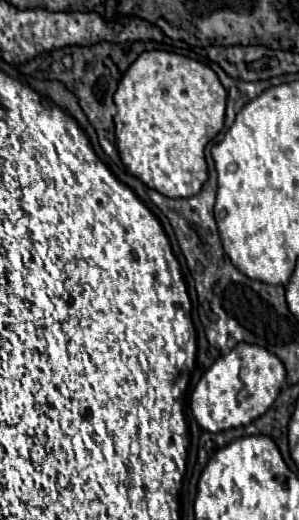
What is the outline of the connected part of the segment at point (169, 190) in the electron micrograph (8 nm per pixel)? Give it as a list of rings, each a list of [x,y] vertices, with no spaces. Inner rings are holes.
[[[145,51],[125,71],[115,91],[117,149],[125,167],[147,187],[167,197],[193,197],[207,181],[205,145],[223,129],[227,91],[213,69],[189,57],[167,51]]]

